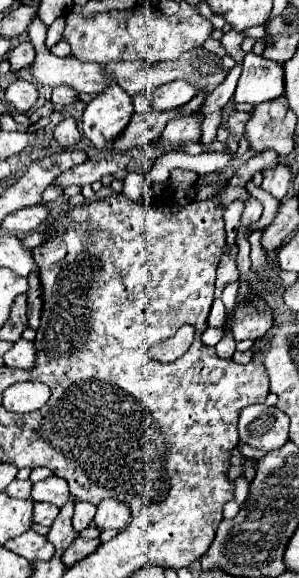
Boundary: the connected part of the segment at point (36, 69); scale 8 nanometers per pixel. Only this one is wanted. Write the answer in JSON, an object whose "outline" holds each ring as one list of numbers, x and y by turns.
{"outline":[[33,20,33,24,29,24,28,34,31,43,35,47,35,62,31,64,31,76,35,78,37,84,41,86,51,86,51,88,57,88,57,86,69,86,77,92,85,92,85,94,97,94,105,88,107,84,107,74,105,70,99,66,99,64,91,64,91,62,81,62,77,60,73,55,69,55,65,58,59,58,55,54,49,52,49,48,45,46,45,34,47,34,47,26,41,22,41,20]]}

